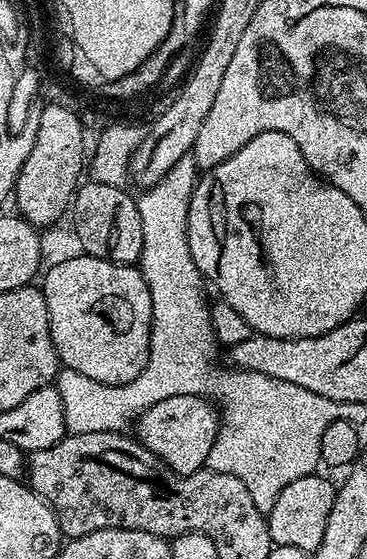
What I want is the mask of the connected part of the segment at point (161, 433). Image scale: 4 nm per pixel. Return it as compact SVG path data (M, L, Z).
M172 395L142 411L136 423L136 438L147 450L162 459L176 475L190 475L207 464L207 453L211 453L211 445L217 440L219 412L200 395Z

